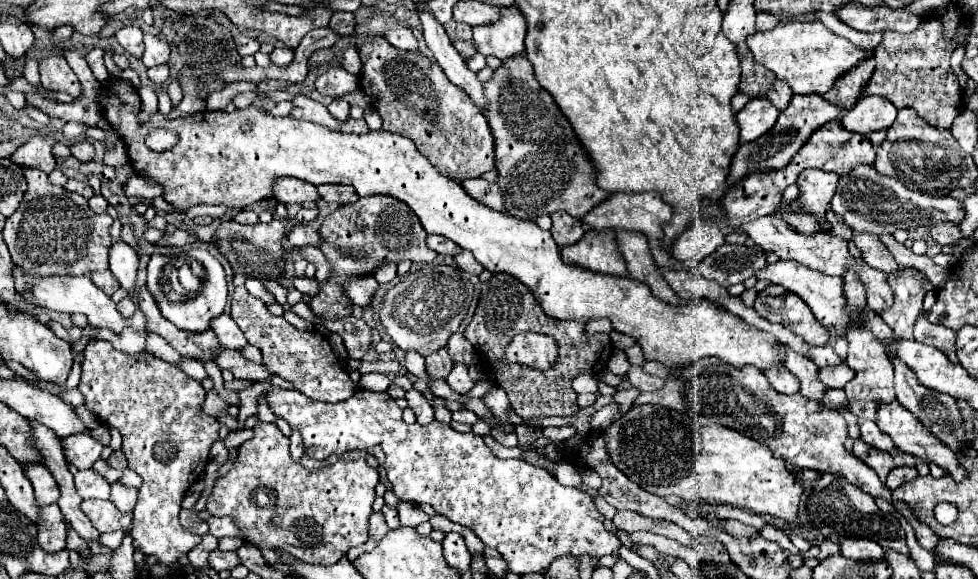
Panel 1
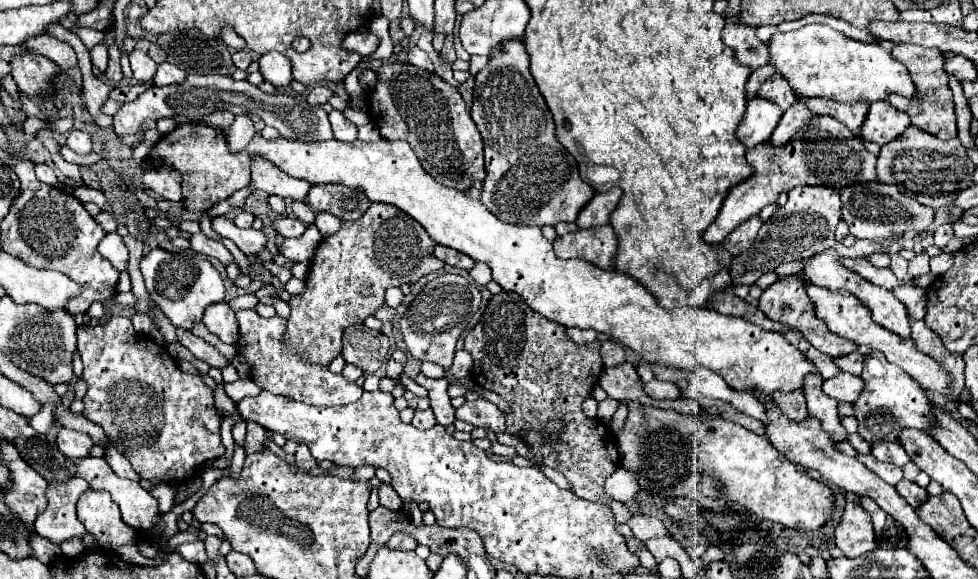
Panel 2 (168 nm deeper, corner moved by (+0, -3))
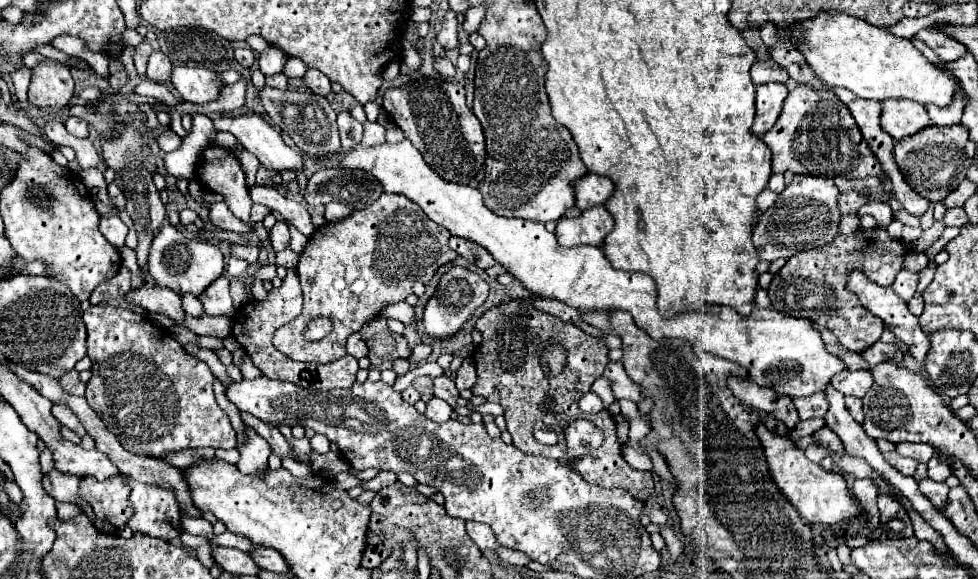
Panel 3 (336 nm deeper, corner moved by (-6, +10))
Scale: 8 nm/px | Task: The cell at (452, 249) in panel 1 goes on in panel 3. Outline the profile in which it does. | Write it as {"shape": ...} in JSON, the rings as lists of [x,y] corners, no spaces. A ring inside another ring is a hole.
{"shape":[[[451,236],[451,238],[449,238],[449,248],[455,250],[459,256],[463,256],[467,262],[475,264],[477,268],[483,268],[483,270],[485,270],[485,268],[489,268],[489,266],[495,264],[493,256],[491,256],[483,246],[475,244],[475,242],[471,242],[471,240]]]}

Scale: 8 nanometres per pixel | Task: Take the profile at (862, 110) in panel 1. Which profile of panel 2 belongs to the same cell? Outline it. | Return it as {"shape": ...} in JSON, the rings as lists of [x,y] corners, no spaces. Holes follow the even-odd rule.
{"shape":[[[879,101],[877,105],[869,107],[865,125],[861,129],[861,137],[865,141],[873,141],[883,147],[889,141],[897,139],[909,125],[911,125],[911,119],[907,113],[897,111],[887,101]]]}

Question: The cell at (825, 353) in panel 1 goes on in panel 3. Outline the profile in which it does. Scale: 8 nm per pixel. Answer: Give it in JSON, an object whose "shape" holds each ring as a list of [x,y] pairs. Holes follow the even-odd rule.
{"shape":[[[877,342],[873,344],[871,348],[865,348],[863,352],[859,352],[863,356],[863,360],[867,360],[867,364],[875,366],[875,364],[881,364],[881,362],[887,362],[887,360],[895,360],[895,362],[903,362],[903,354],[899,352],[897,346],[893,344],[883,344],[883,342]]]}

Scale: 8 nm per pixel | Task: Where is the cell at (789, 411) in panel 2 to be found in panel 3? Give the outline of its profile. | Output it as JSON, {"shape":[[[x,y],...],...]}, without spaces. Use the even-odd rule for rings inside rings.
{"shape":[[[825,394],[805,396],[805,398],[799,398],[799,400],[793,400],[793,404],[795,404],[801,420],[823,416],[823,414],[827,412],[827,408],[829,408],[829,404],[827,404],[827,400],[825,400]]]}

